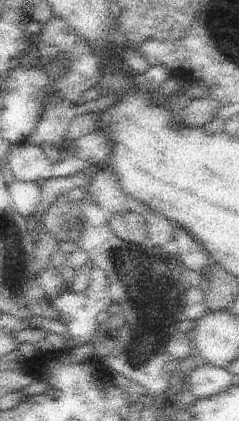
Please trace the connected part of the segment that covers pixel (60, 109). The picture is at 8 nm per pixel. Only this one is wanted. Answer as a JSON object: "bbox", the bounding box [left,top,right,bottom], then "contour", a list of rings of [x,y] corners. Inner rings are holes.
{"bbox":[24,96,72,147],"contour":[[[58,96],[46,100],[35,128],[24,141],[37,146],[46,143],[55,147],[56,145],[71,147],[72,142],[63,141],[63,133],[66,133],[66,128],[72,119],[70,105],[70,100],[63,100]]]}

